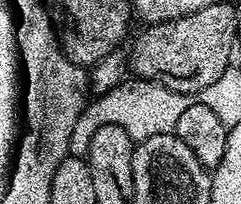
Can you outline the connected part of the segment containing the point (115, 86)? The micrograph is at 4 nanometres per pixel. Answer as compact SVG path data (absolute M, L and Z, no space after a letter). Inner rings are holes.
M120 50L109 51L108 56L98 61L91 69L91 91L104 93L97 100L96 97L89 99L78 122L74 122L74 130L70 134L68 143L68 151L73 156L87 157L90 138L94 138L94 130L102 126L122 126L122 130L130 134L133 142L153 138L154 134L175 133L179 116L194 102L189 93L175 92L164 88L161 84L153 84L150 80L139 78L124 80L126 56L125 53L124 56L122 53L123 51Z

